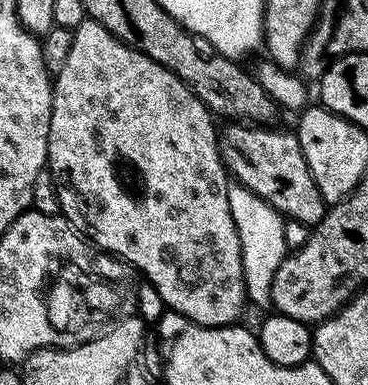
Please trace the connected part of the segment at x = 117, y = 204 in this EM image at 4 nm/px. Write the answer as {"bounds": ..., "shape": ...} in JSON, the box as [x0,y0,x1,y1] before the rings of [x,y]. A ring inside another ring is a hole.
{"bounds":[47,19,247,328],"shape":[[[88,19],[81,26],[73,30],[71,55],[67,55],[67,63],[57,74],[53,82],[53,106],[51,107],[51,127],[49,128],[49,159],[47,168],[57,185],[60,214],[67,218],[78,233],[88,237],[101,248],[102,252],[114,255],[125,261],[130,261],[135,268],[141,269],[146,282],[159,291],[163,303],[172,312],[191,319],[197,325],[206,325],[207,328],[220,325],[236,325],[242,320],[241,312],[247,306],[245,295],[245,280],[243,279],[243,255],[239,243],[239,231],[235,227],[235,219],[231,219],[231,203],[229,202],[230,174],[225,162],[221,159],[219,144],[219,129],[213,126],[214,114],[209,108],[191,92],[184,81],[179,80],[167,67],[155,63],[147,55],[137,49],[124,45],[118,37],[111,36],[99,23]],[[126,161],[135,172],[141,173],[141,197],[136,197],[127,186],[121,182],[117,174],[117,164]]]}

